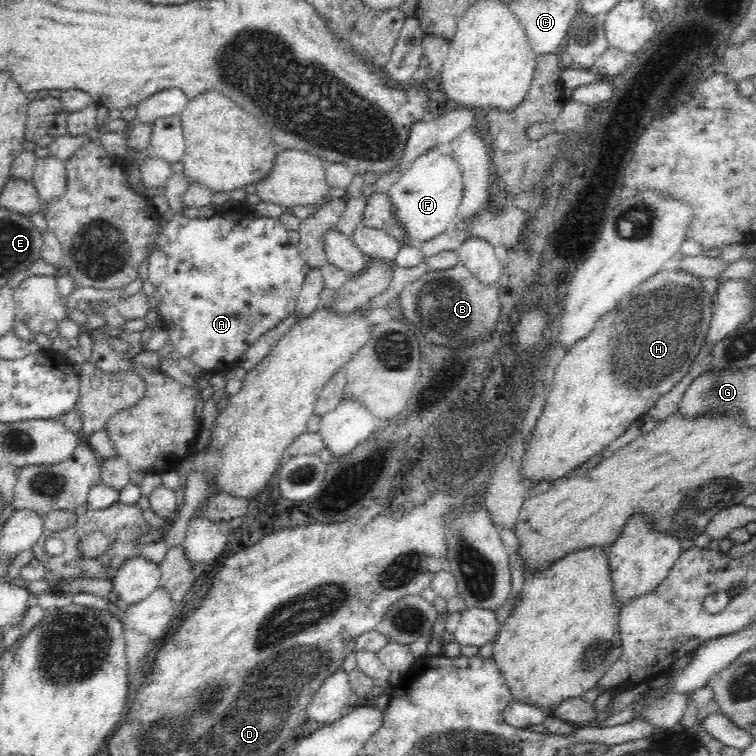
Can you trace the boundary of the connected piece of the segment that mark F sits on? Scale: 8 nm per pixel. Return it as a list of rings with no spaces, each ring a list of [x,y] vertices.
[[[429,148],[412,162],[400,178],[390,188],[390,203],[394,215],[406,231],[406,237],[414,245],[423,244],[453,225],[458,214],[458,206],[462,202],[462,171],[458,167],[458,159],[447,151],[447,148]]]

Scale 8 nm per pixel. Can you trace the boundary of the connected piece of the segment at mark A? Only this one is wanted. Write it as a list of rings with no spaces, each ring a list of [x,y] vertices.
[[[219,210],[209,218],[187,218],[182,213],[174,214],[164,228],[161,230],[156,240],[157,248],[166,253],[167,256],[167,276],[157,286],[160,294],[160,304],[157,312],[162,317],[162,324],[168,330],[169,343],[174,350],[180,353],[180,357],[190,359],[198,369],[206,372],[216,371],[226,372],[228,369],[237,366],[241,357],[266,333],[276,328],[280,322],[288,316],[294,314],[298,295],[301,293],[303,282],[305,281],[304,262],[299,256],[296,245],[288,239],[288,231],[281,222],[281,218],[266,216],[240,216],[236,212],[226,212],[222,214]]]

